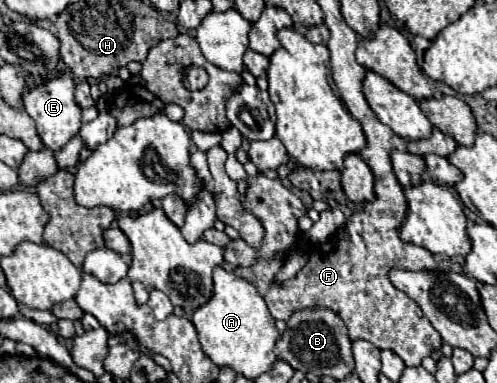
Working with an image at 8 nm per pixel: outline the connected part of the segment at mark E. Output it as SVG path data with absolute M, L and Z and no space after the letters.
M59 73L57 77L45 81L45 87L31 87L33 91L23 93L23 107L33 121L37 121L37 133L45 147L59 151L81 127L81 107L75 103L75 81L71 73Z

